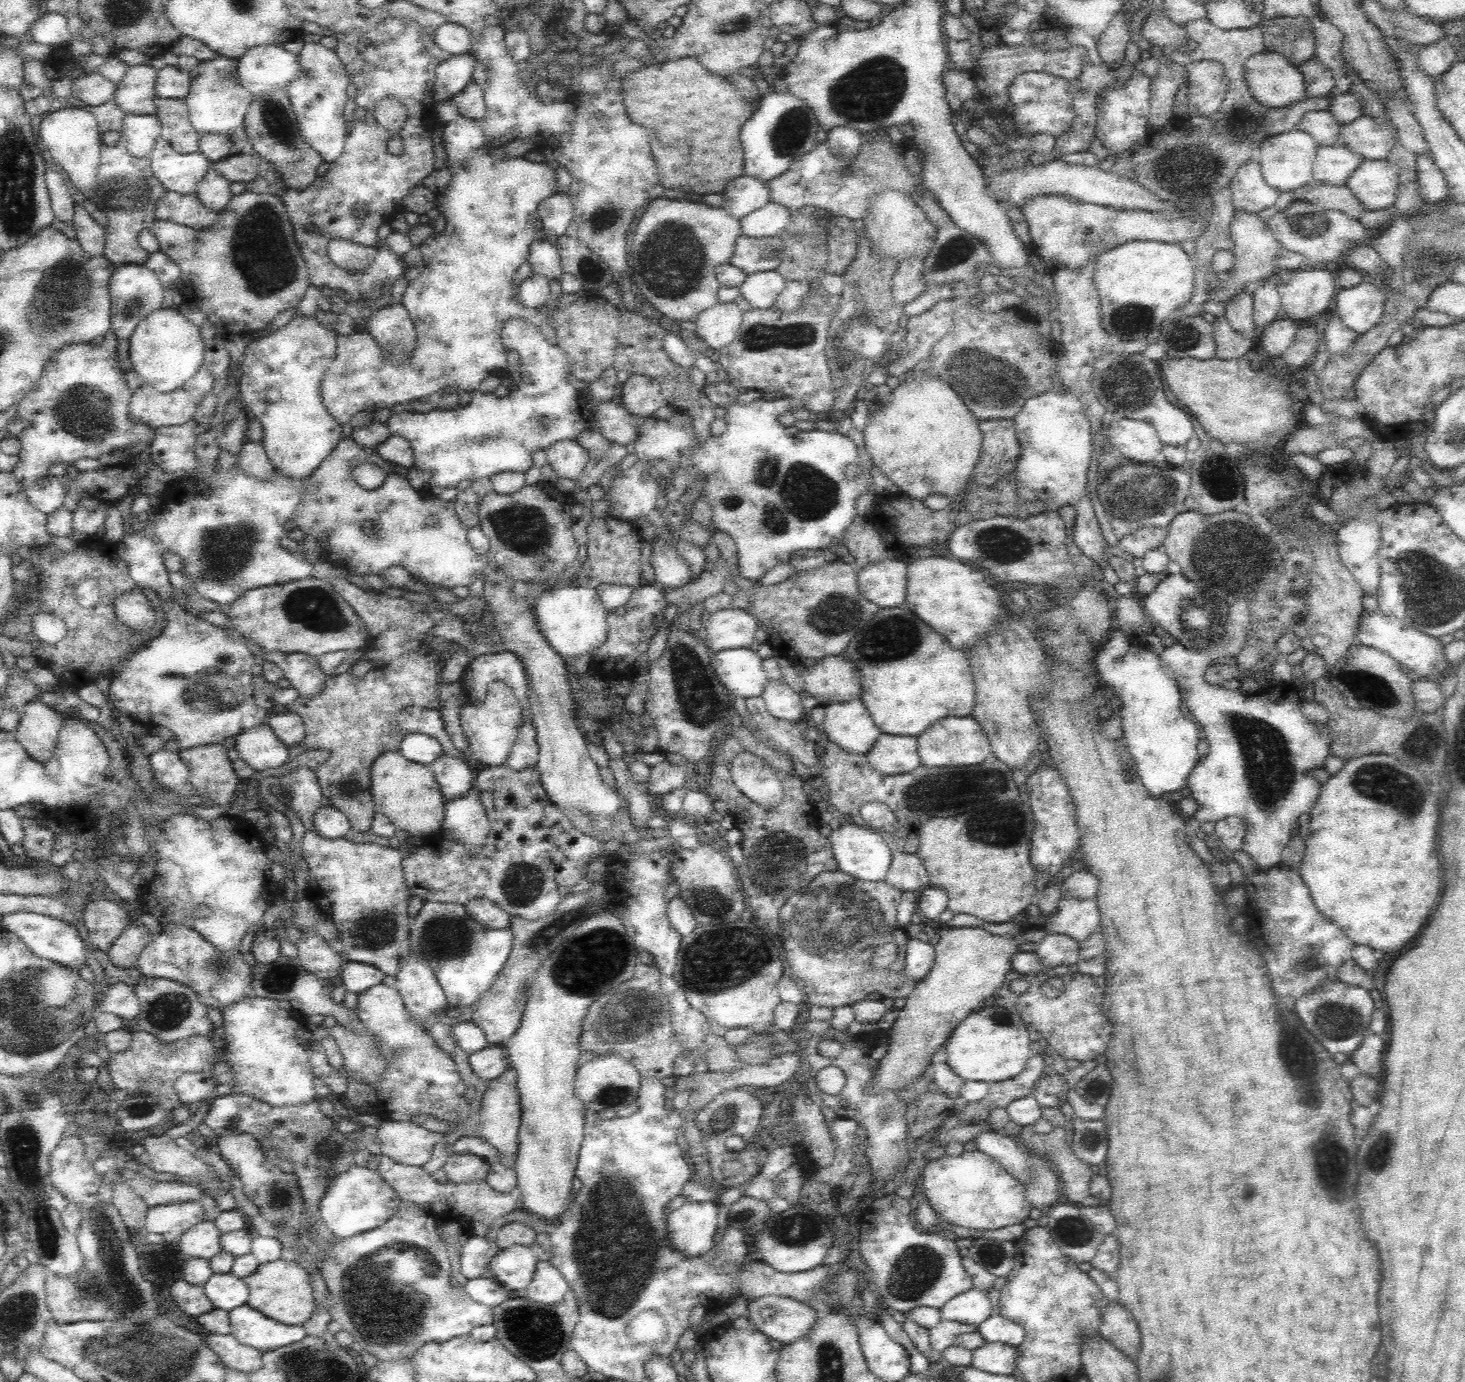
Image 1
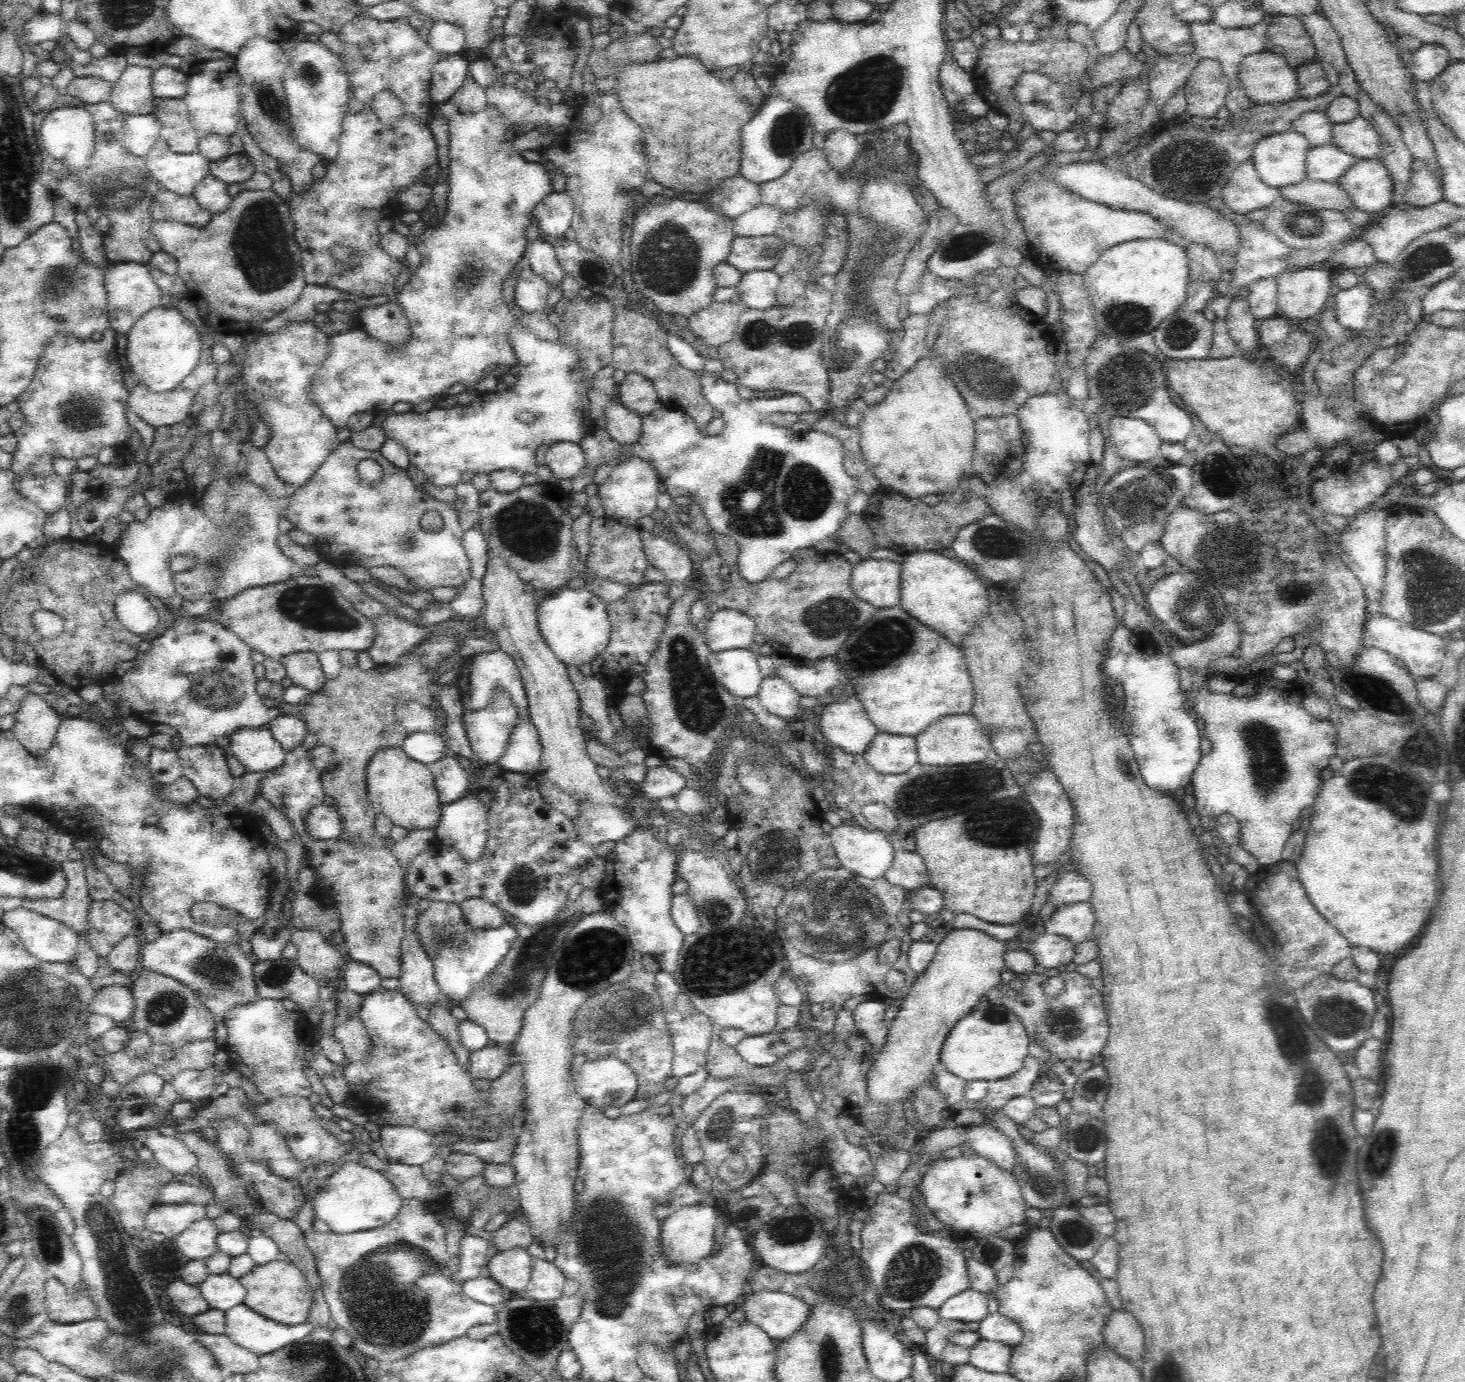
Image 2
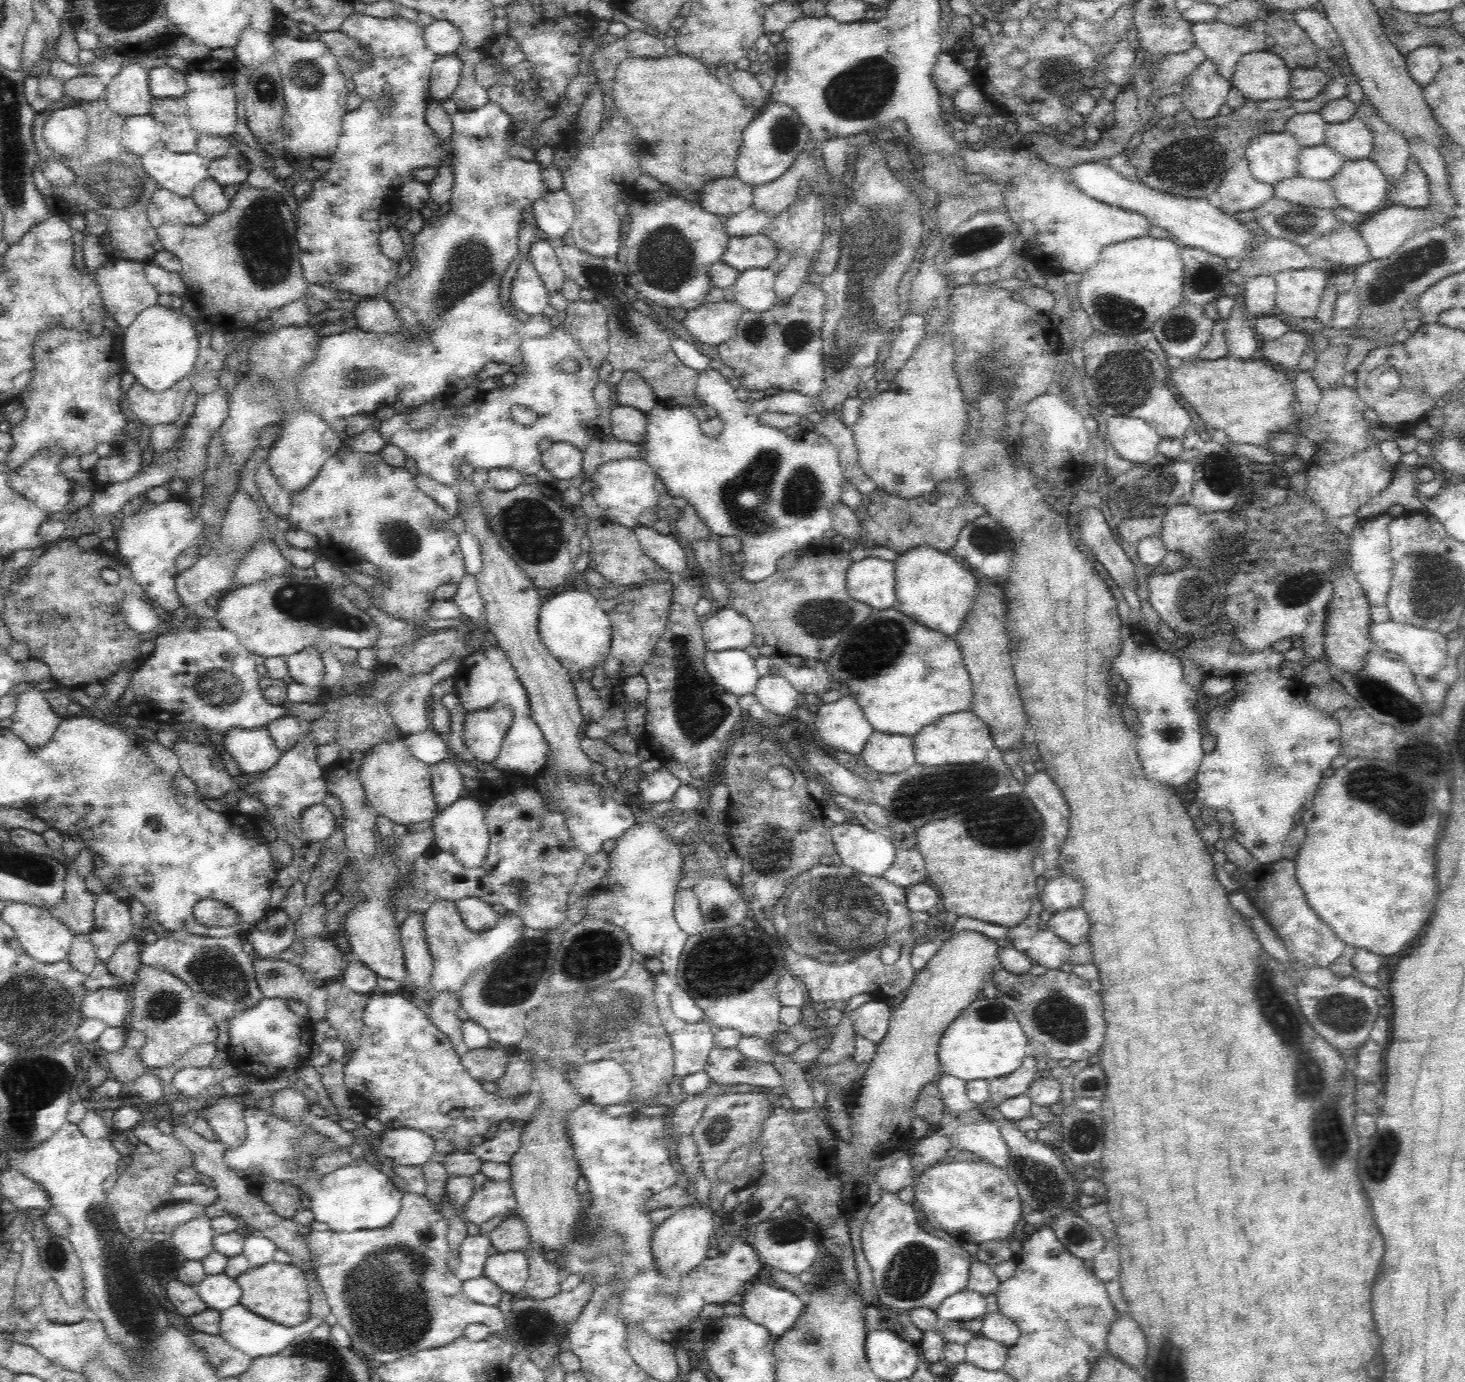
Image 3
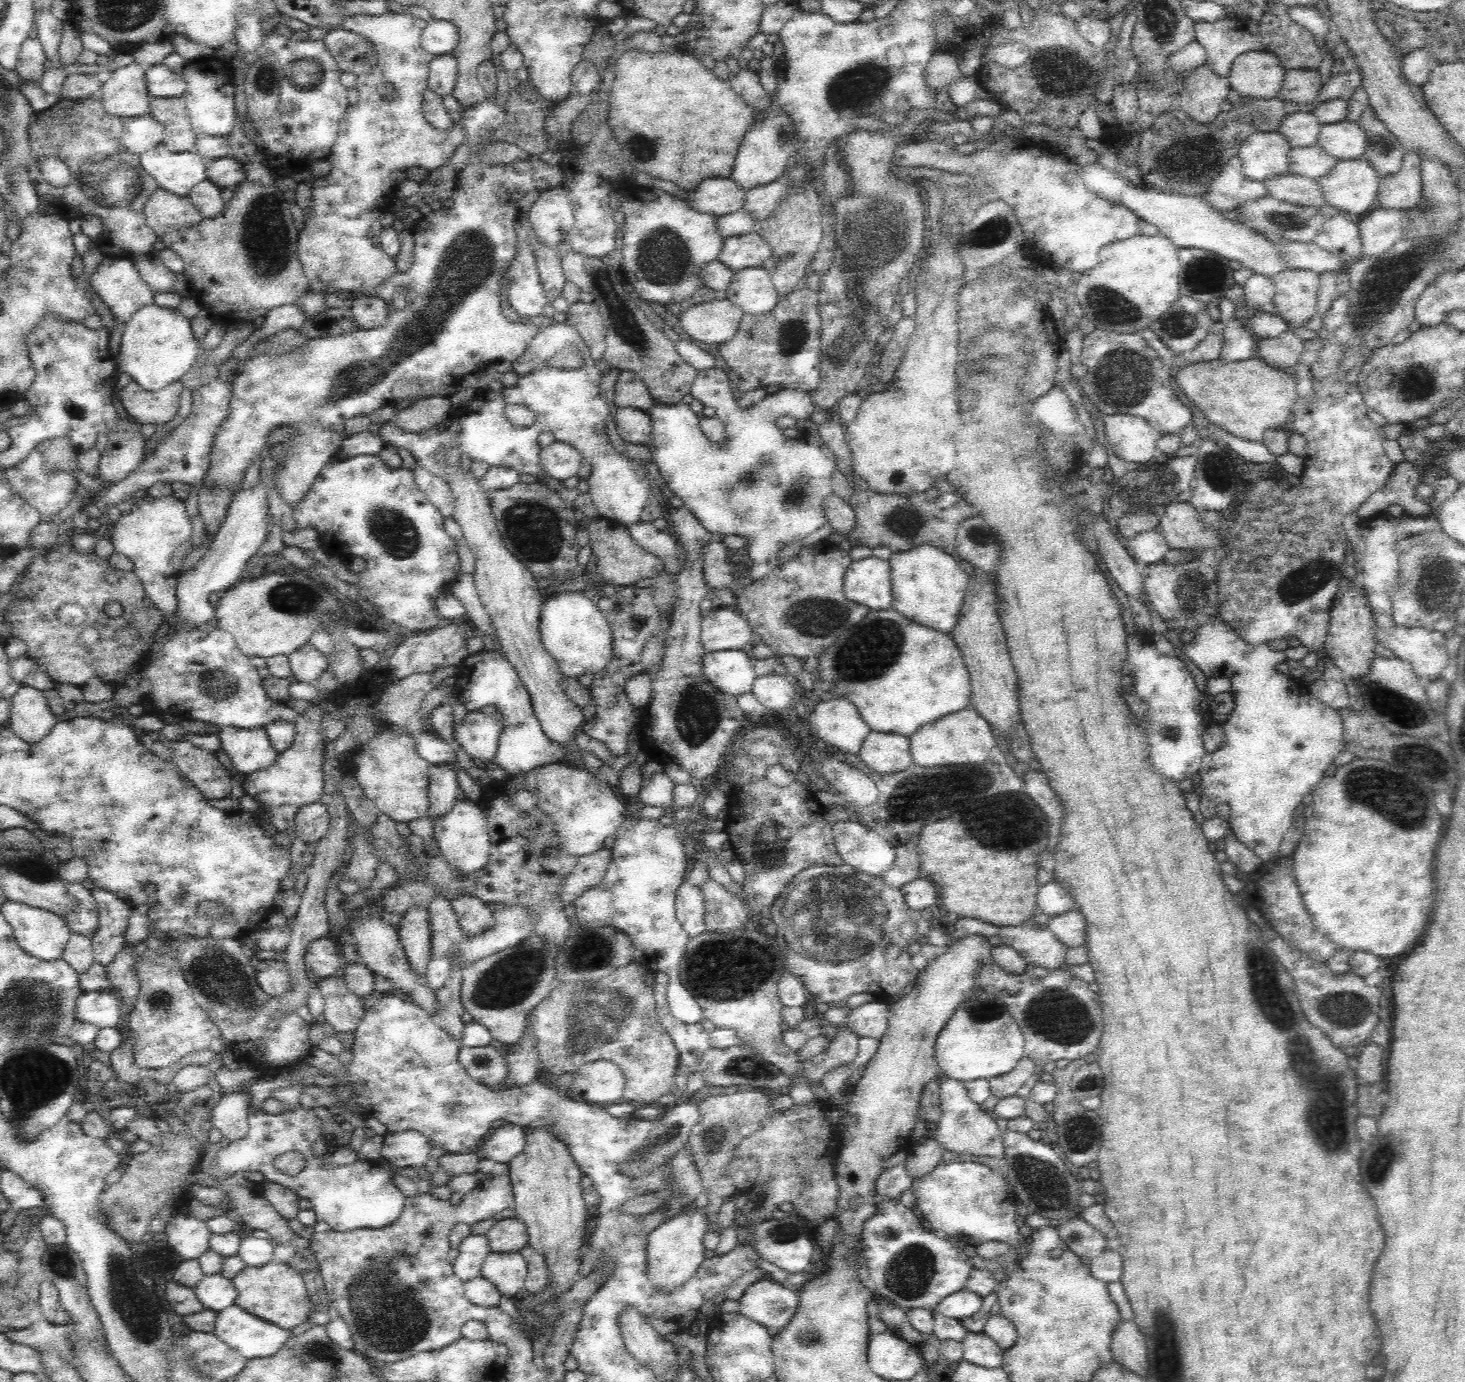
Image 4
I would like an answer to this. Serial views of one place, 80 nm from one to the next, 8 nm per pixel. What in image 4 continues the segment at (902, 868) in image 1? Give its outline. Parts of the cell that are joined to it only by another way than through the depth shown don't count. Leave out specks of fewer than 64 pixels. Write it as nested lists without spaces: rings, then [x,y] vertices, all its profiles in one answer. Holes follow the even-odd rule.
[[[908,842],[895,849],[895,861],[881,876],[884,884],[893,889],[900,889],[910,880],[920,877],[920,857],[916,844]]]

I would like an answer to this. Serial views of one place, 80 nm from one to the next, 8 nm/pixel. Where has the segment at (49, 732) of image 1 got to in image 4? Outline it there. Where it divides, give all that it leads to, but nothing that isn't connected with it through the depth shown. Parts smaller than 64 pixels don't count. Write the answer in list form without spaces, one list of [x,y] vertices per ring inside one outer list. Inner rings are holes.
[[[23,684],[10,701],[10,728],[22,740],[29,743],[42,740],[57,722],[43,691],[37,688]]]

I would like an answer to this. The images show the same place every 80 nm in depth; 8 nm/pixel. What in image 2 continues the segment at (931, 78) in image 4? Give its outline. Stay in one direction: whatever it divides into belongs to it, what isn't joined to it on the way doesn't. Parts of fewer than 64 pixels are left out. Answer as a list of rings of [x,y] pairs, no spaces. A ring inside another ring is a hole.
[[[950,55],[945,57],[945,62],[940,66],[939,81],[950,108],[956,106],[966,94],[978,91],[978,83],[972,72],[964,71]]]

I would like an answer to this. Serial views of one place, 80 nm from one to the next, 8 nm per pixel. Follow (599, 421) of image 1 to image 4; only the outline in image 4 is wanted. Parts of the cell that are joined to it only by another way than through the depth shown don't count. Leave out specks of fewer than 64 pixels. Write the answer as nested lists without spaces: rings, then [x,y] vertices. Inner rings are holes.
[[[632,407],[619,408],[612,418],[617,433],[626,443],[648,444],[652,432],[652,419],[648,412]]]

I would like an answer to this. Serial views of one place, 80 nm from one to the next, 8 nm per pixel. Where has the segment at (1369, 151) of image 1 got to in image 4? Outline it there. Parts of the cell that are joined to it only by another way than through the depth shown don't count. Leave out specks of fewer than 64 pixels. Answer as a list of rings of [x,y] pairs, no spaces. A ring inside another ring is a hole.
[[[1358,121],[1323,124],[1317,144],[1337,160],[1361,159],[1368,147],[1367,135]]]

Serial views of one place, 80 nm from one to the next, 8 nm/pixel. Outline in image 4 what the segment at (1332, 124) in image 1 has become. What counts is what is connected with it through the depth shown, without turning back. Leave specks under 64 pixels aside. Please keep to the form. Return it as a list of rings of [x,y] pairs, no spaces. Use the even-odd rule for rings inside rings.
[[[1298,110],[1294,114],[1286,115],[1280,122],[1278,131],[1288,140],[1291,147],[1313,146],[1317,144],[1322,125],[1314,112]]]

